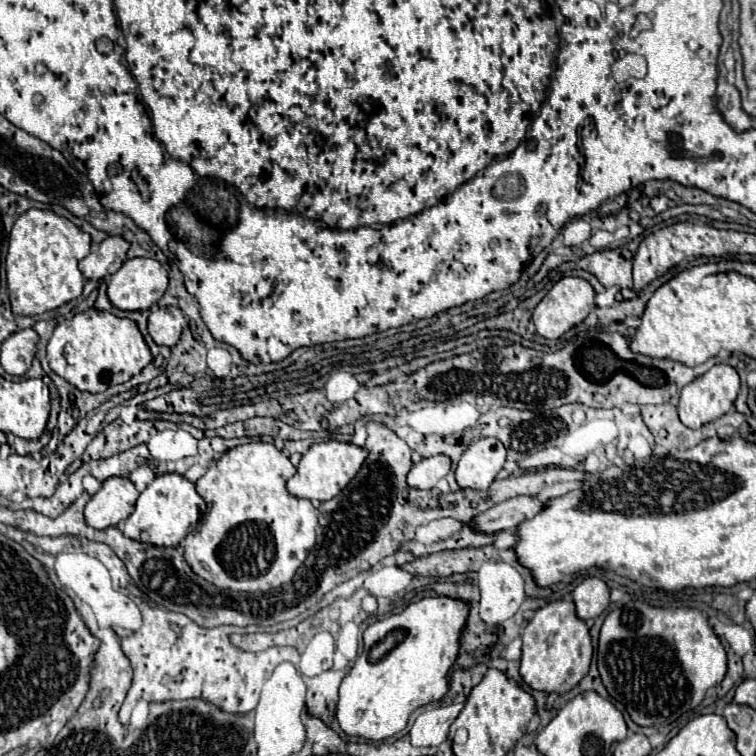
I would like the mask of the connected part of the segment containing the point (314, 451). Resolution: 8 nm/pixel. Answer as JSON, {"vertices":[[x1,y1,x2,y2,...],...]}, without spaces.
{"vertices":[[323,441,315,443,299,461,297,473,287,481,287,491,293,497,303,497,309,501,329,501,341,493,341,489,357,475,363,461,367,459,367,451,353,443,341,441]]}

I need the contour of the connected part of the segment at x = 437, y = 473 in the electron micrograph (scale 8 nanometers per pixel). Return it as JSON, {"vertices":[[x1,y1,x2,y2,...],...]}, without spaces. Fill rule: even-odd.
{"vertices":[[435,455,421,459,407,473,407,485,413,489,433,489,441,477,449,473,451,459,447,455]]}

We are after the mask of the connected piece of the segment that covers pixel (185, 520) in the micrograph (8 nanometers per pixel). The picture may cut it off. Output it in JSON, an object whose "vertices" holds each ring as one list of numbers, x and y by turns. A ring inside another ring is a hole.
{"vertices":[[163,473,157,475,155,481,139,495,135,503,135,511,123,523,123,533,129,539,151,543,157,547,177,547,183,537,197,525,201,517,201,507,205,507,203,497,195,491,195,485,187,481,183,475]]}

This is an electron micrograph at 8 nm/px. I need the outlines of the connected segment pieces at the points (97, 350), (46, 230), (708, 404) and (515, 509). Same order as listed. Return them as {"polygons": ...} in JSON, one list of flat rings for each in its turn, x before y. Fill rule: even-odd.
{"polygons":[[[87,309,55,327,47,343,47,361,51,371,79,391,101,393,107,387,125,383,141,373,153,361,153,357,135,321,115,317,109,311]],[[29,209,21,213,13,225,5,261,13,313,39,315,79,297,85,285,85,277,77,265,83,257,87,257,89,247,91,237,69,219,59,217,49,209]],[[715,365,705,375,697,377,695,381,691,381,689,385,685,385,681,389,679,419,689,429,699,429,707,423,719,419,721,415,729,413,733,409,737,393,739,393,739,375,737,375,737,371,731,365]],[[515,497,493,505,485,513,473,517,471,527,477,533,499,533,517,527,523,519,531,519,535,513,541,511,545,503,531,497]]]}

